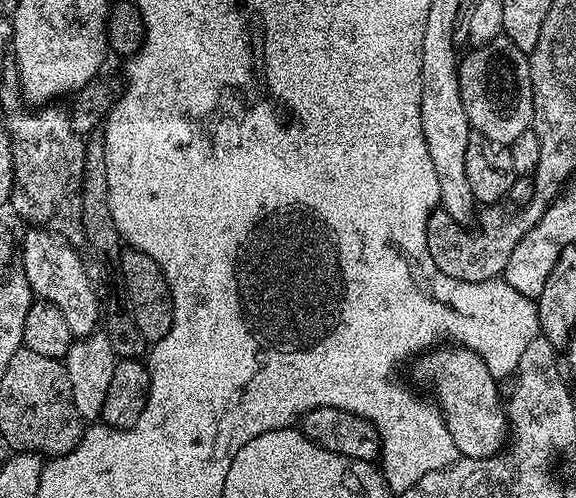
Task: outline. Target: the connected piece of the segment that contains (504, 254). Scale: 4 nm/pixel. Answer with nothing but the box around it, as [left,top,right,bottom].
[427,198,550,282]

